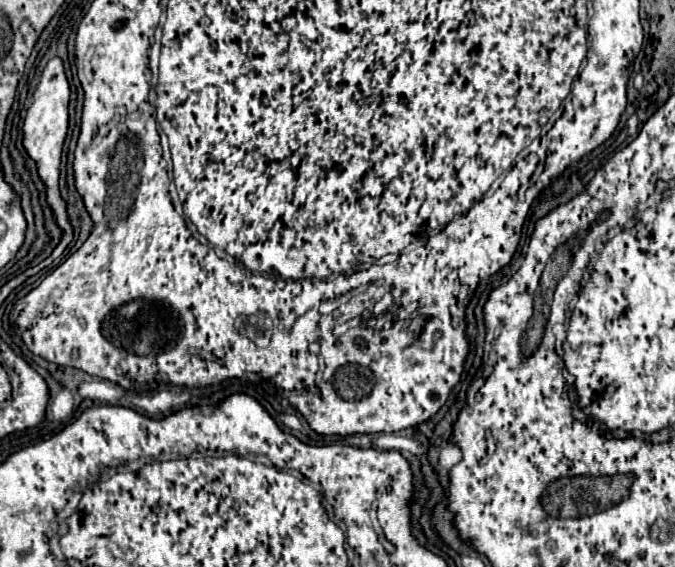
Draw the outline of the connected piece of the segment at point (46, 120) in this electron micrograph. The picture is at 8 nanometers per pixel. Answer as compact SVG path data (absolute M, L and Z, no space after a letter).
M53 56L41 74L39 86L35 88L35 94L33 94L33 104L29 106L27 118L23 124L23 132L25 132L23 146L31 154L31 158L37 162L39 176L47 184L46 199L54 212L56 225L63 232L59 244L63 244L65 249L74 239L74 231L68 218L66 203L61 198L59 191L59 164L61 164L63 142L65 142L67 128L69 128L69 94L71 92L69 92L69 82L65 76L63 60L59 56Z

